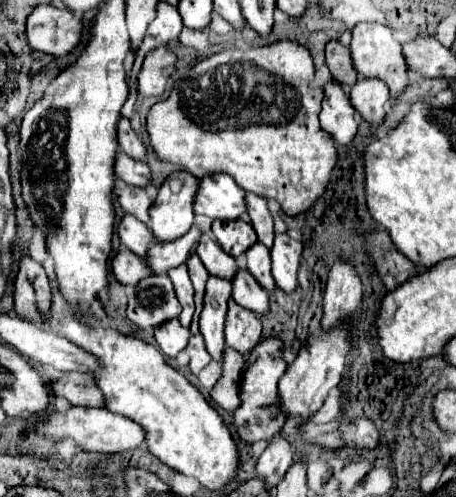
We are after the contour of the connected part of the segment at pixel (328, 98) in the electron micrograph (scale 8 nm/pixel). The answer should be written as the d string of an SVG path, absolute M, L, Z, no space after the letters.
M329 79L323 87L325 97L323 97L323 111L321 111L321 123L323 129L327 133L331 133L331 137L341 143L347 145L353 141L355 131L357 131L357 121L355 121L355 109L349 101L347 89L335 81Z

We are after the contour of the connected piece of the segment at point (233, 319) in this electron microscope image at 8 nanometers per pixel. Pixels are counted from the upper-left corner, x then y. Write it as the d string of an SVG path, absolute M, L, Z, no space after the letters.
M229 299L227 319L225 319L225 343L227 347L237 349L241 355L249 355L249 351L261 339L261 321L257 321L255 313L239 307L233 299Z

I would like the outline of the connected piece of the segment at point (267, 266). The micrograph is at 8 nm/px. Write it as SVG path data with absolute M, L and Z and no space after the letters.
M255 243L247 253L247 269L267 291L275 289L275 281L271 275L271 257L269 249L263 243Z

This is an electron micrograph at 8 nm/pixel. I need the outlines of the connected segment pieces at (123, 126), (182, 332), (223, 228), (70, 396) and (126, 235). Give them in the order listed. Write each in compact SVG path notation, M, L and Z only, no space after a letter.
M121 117L119 119L119 125L117 125L117 141L119 141L119 147L127 155L131 155L135 159L143 159L145 157L145 147L141 143L141 139L133 133L131 123L125 117Z
M169 319L167 323L155 327L155 341L167 357L175 357L179 351L183 351L187 347L189 337L189 329L185 329L179 319Z
M217 219L217 221L213 221L211 229L213 229L215 239L223 247L223 251L233 257L243 255L257 241L253 227L243 219L235 219L235 221L219 221Z
M63 373L63 377L51 381L49 387L55 397L65 397L71 405L99 407L103 403L103 395L99 395L99 389L93 385L93 377L85 373Z
M123 215L119 225L117 225L117 235L121 245L125 245L127 249L131 249L135 255L143 257L145 249L151 241L151 231L145 223L141 223L139 219L135 219L133 215Z

